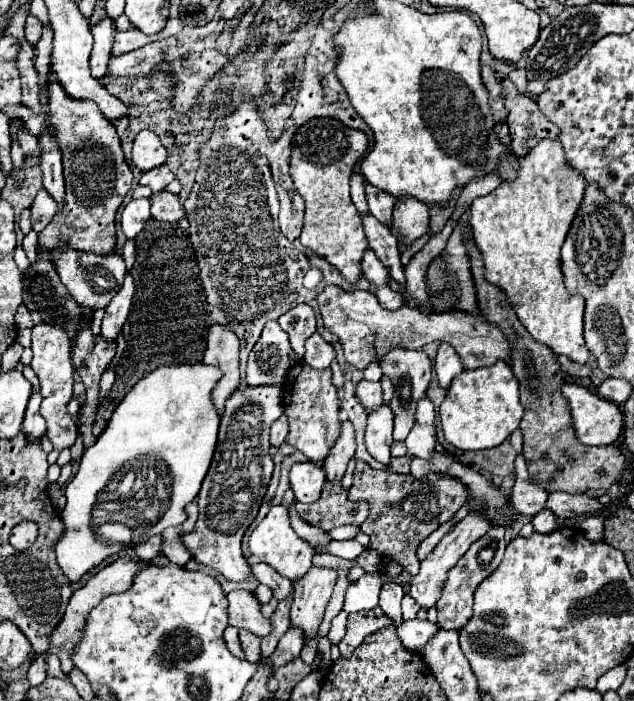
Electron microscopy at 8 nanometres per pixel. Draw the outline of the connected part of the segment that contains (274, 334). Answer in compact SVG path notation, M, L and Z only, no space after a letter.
M268 321L262 329L260 339L250 351L246 381L250 387L282 385L290 369L290 339L278 321Z

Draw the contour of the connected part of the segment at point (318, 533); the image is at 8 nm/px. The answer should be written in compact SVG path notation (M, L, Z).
M294 503L288 505L288 515L290 515L290 525L292 525L292 529L296 531L296 535L298 535L300 539L304 539L310 547L314 547L314 549L324 549L324 547L330 545L332 537L330 537L324 529L312 527L312 525L308 525L306 521L302 521L300 515L296 513Z

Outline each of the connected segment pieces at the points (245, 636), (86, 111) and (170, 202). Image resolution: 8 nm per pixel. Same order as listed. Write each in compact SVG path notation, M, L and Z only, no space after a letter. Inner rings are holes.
M246 629L240 631L240 645L244 649L244 655L248 661L258 661L260 659L260 637L248 633Z
M48 73L48 107L50 107L50 125L54 127L54 137L58 141L58 147L62 151L62 165L64 165L64 179L66 179L66 207L60 215L54 217L54 221L48 225L48 229L44 229L44 233L38 235L38 249L54 249L60 245L62 239L68 239L68 243L74 249L80 251L94 251L94 253L110 253L114 251L114 243L116 243L116 229L114 229L114 219L116 219L116 211L122 205L130 185L132 185L132 171L128 167L128 163L124 161L124 153L120 147L120 139L116 133L116 127L100 113L98 105L94 101L86 101L86 99L72 99L58 83L56 73ZM90 155L90 165L84 165L82 173L72 171L72 161L84 159Z
M168 191L152 195L150 203L152 203L150 213L152 213L152 219L156 219L156 221L172 223L172 221L178 221L184 217L184 209L182 209L178 197Z

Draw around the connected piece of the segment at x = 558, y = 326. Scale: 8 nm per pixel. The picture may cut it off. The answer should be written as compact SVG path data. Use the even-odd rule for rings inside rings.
M540 139L526 155L516 157L518 177L512 181L502 181L492 193L478 197L470 205L470 227L476 241L476 247L482 253L486 279L494 281L510 297L520 323L528 333L538 341L548 345L554 353L566 355L576 363L586 363L590 357L588 347L584 345L582 327L584 327L584 299L568 295L564 287L560 247L568 235L568 229L574 221L574 215L584 197L586 183L578 173L566 169L564 151L554 139Z

